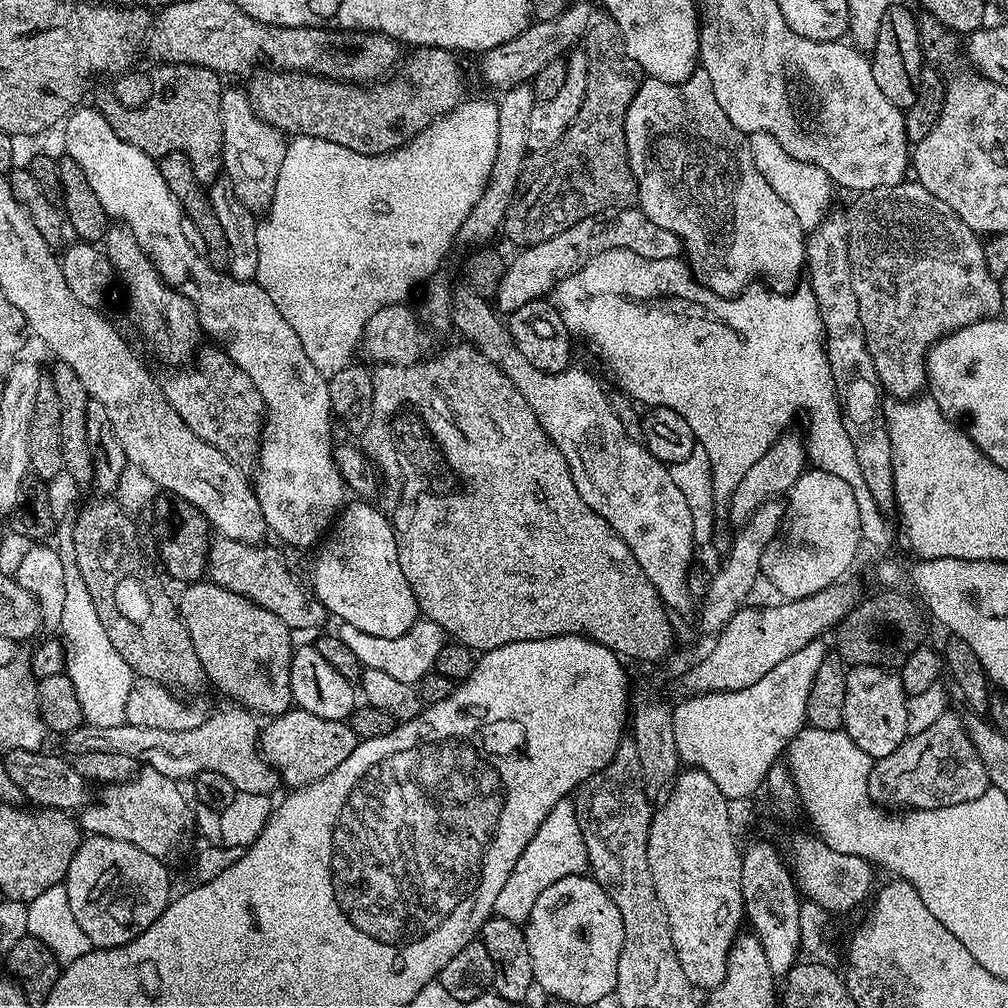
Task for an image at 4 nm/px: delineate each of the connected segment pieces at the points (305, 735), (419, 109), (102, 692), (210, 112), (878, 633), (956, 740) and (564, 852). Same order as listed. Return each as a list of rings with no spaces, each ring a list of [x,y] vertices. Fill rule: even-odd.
[[[293,706],[282,715],[271,717],[261,727],[258,747],[261,756],[280,773],[281,781],[295,790],[326,778],[330,770],[342,766],[354,754],[357,743],[358,737],[347,722],[318,718],[318,714]]]
[[[417,47],[413,52],[416,53],[409,60],[407,57],[403,61],[404,74],[387,82],[373,82],[365,86],[349,84],[343,80],[329,80],[326,76],[313,76],[311,72],[260,70],[251,77],[253,80],[246,84],[246,91],[258,118],[289,137],[313,136],[326,142],[338,142],[338,146],[346,146],[358,154],[381,156],[384,152],[401,148],[424,128],[429,128],[434,121],[447,112],[453,112],[466,96],[464,72],[456,61],[459,60],[457,53],[446,48],[422,47]]]
[[[70,538],[64,540],[59,549],[62,558],[62,570],[65,575],[66,599],[62,605],[62,618],[59,627],[64,628],[63,639],[66,641],[66,675],[78,694],[85,721],[93,728],[118,726],[125,723],[126,698],[130,695],[130,686],[134,673],[126,666],[126,658],[114,650],[102,621],[98,619],[98,610],[94,608],[94,598],[90,598],[78,558]]]
[[[161,64],[151,69],[152,93],[150,102],[141,108],[127,108],[112,96],[111,91],[104,93],[94,101],[95,107],[110,122],[110,130],[122,138],[122,142],[130,142],[138,146],[147,156],[159,158],[171,152],[181,152],[190,158],[190,166],[194,166],[194,174],[198,182],[210,186],[224,171],[224,151],[222,150],[222,118],[220,117],[220,93],[222,91],[221,73],[203,68],[197,64]]]
[[[896,590],[880,591],[884,592],[870,597],[869,600],[861,599],[851,614],[840,621],[835,629],[834,648],[845,665],[898,670],[904,665],[906,658],[910,658],[910,654],[914,654],[914,650],[918,650],[925,643],[926,616],[921,605],[911,595],[908,597],[900,592],[892,592]]]
[[[944,712],[942,718],[922,730],[922,734],[908,736],[894,754],[886,754],[886,758],[873,763],[872,773],[868,776],[868,790],[873,800],[884,806],[897,804],[900,810],[934,810],[942,806],[958,806],[958,802],[974,802],[974,798],[982,798],[982,794],[986,794],[990,786],[986,766],[982,766],[982,758],[978,758],[970,742],[963,719],[959,715],[956,717],[954,712]]]
[[[571,799],[560,800],[554,810],[538,826],[534,838],[522,850],[522,858],[514,862],[514,870],[510,870],[510,878],[506,878],[506,886],[498,893],[494,901],[494,913],[510,922],[524,926],[530,918],[530,910],[534,910],[534,902],[538,902],[538,894],[546,890],[546,886],[554,886],[567,876],[581,875],[588,868],[586,842],[580,829],[580,818],[576,805]]]

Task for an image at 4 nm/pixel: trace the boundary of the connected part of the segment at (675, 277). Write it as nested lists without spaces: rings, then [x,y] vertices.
[[[610,248],[607,251],[598,251],[580,268],[579,271],[564,277],[554,289],[554,303],[560,309],[562,322],[566,322],[569,332],[573,337],[585,336],[594,347],[600,351],[602,359],[608,363],[608,368],[620,379],[620,384],[641,400],[648,404],[649,409],[669,408],[674,410],[690,426],[697,445],[706,450],[706,454],[712,463],[712,485],[714,486],[714,498],[718,502],[731,501],[732,494],[738,490],[738,482],[758,462],[768,450],[773,448],[780,439],[789,431],[788,423],[799,412],[808,415],[808,436],[806,435],[806,456],[821,473],[829,472],[834,478],[842,478],[846,486],[854,490],[854,498],[858,502],[858,514],[860,515],[860,530],[865,541],[872,544],[884,544],[888,540],[888,532],[884,529],[885,513],[874,502],[870,490],[866,488],[866,482],[862,478],[862,466],[858,466],[858,457],[854,454],[854,446],[850,442],[850,434],[846,434],[846,426],[842,426],[842,414],[840,413],[840,400],[834,390],[834,378],[830,374],[830,362],[824,349],[824,327],[822,326],[822,314],[818,310],[818,302],[814,298],[811,288],[807,286],[797,287],[790,292],[777,292],[771,287],[752,286],[740,293],[739,296],[727,297],[714,294],[704,287],[688,267],[683,259],[675,260],[647,260],[634,254],[625,248]]]

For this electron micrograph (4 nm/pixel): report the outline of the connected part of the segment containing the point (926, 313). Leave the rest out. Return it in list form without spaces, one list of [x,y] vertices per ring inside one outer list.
[[[905,182],[895,184],[889,188],[875,188],[869,192],[861,192],[855,197],[852,204],[852,212],[848,217],[848,249],[850,250],[850,274],[854,282],[854,294],[858,298],[858,314],[862,314],[862,330],[866,338],[866,346],[870,350],[870,358],[874,358],[874,370],[880,379],[881,389],[889,397],[900,402],[907,402],[919,397],[925,391],[928,382],[928,352],[941,340],[943,336],[949,336],[960,328],[970,326],[979,320],[990,320],[1000,316],[1002,306],[1002,294],[1000,293],[1000,280],[990,274],[988,259],[984,257],[984,245],[981,237],[946,202],[934,198],[930,190],[926,190],[918,182]]]

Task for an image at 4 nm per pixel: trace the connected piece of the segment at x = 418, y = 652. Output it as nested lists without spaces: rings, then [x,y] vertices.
[[[417,619],[416,625],[406,634],[398,634],[398,638],[374,638],[374,634],[366,634],[358,630],[358,626],[350,626],[341,623],[338,628],[338,634],[346,646],[350,646],[354,658],[364,668],[373,668],[374,670],[383,670],[385,674],[391,674],[398,678],[398,682],[419,685],[420,681],[433,671],[438,658],[438,650],[446,642],[446,633],[442,626],[438,626],[433,620]]]

